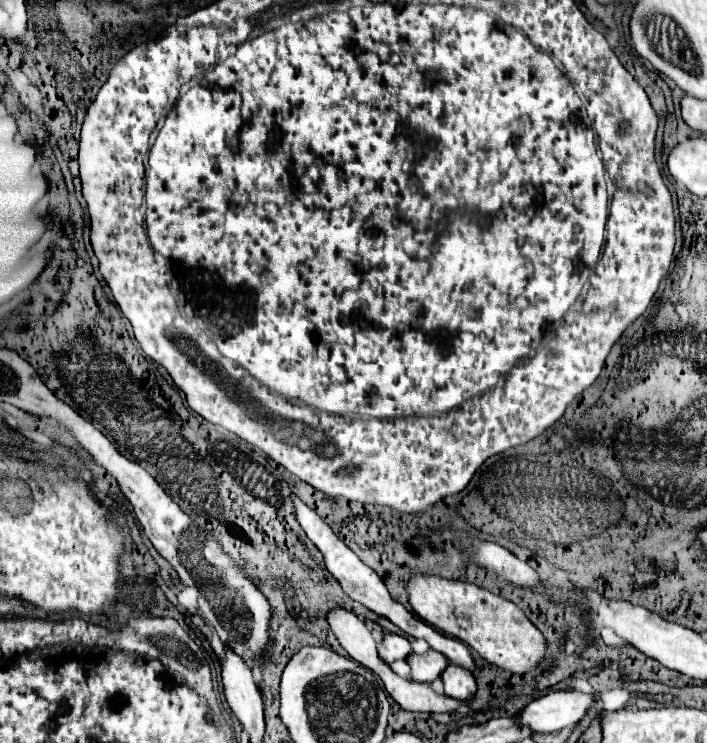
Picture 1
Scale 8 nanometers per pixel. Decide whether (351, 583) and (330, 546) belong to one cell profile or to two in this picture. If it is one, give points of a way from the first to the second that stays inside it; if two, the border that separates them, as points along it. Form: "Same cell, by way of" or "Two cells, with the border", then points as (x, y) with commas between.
Same cell, by way of (337, 568)

